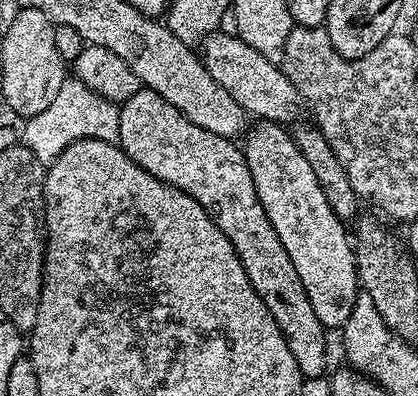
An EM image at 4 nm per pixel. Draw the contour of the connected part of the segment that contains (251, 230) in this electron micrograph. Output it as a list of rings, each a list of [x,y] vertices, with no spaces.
[[[141,88],[131,99],[120,102],[119,144],[121,150],[132,159],[136,165],[143,167],[155,179],[191,195],[195,203],[199,203],[211,215],[211,219],[227,235],[227,239],[235,247],[243,267],[247,271],[247,279],[251,279],[251,287],[263,299],[267,311],[279,323],[279,331],[287,339],[287,347],[291,347],[291,355],[295,355],[295,363],[299,363],[299,371],[304,378],[325,377],[325,368],[329,365],[329,345],[325,342],[327,329],[315,315],[314,308],[300,282],[295,266],[288,258],[279,235],[271,225],[271,220],[264,213],[263,204],[256,195],[255,184],[252,183],[251,171],[245,162],[244,152],[236,140],[223,135],[211,135],[211,131],[203,131],[203,127],[195,127],[187,115],[183,115],[163,95],[147,88]]]

